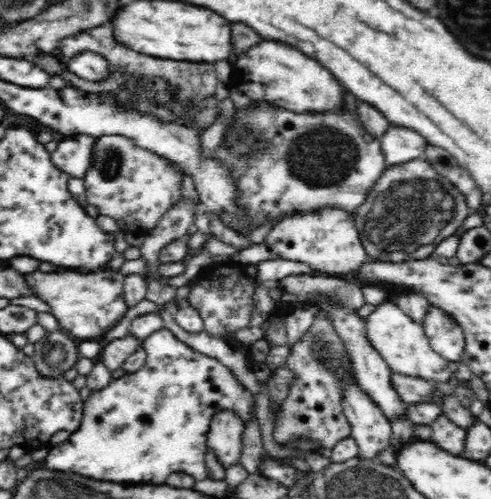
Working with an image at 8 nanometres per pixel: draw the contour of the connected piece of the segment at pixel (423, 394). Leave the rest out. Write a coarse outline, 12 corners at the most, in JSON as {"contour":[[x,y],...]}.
{"contour":[[391,373],[401,401],[439,403],[443,394],[421,377]]}

